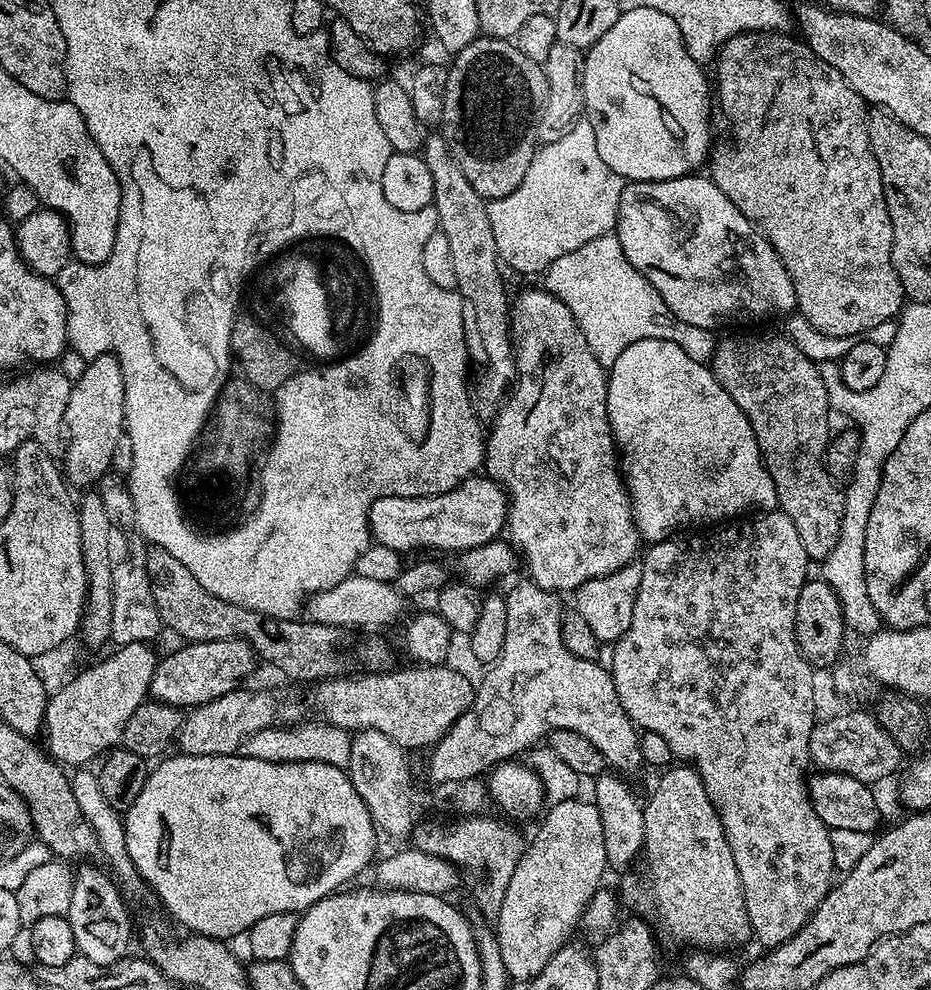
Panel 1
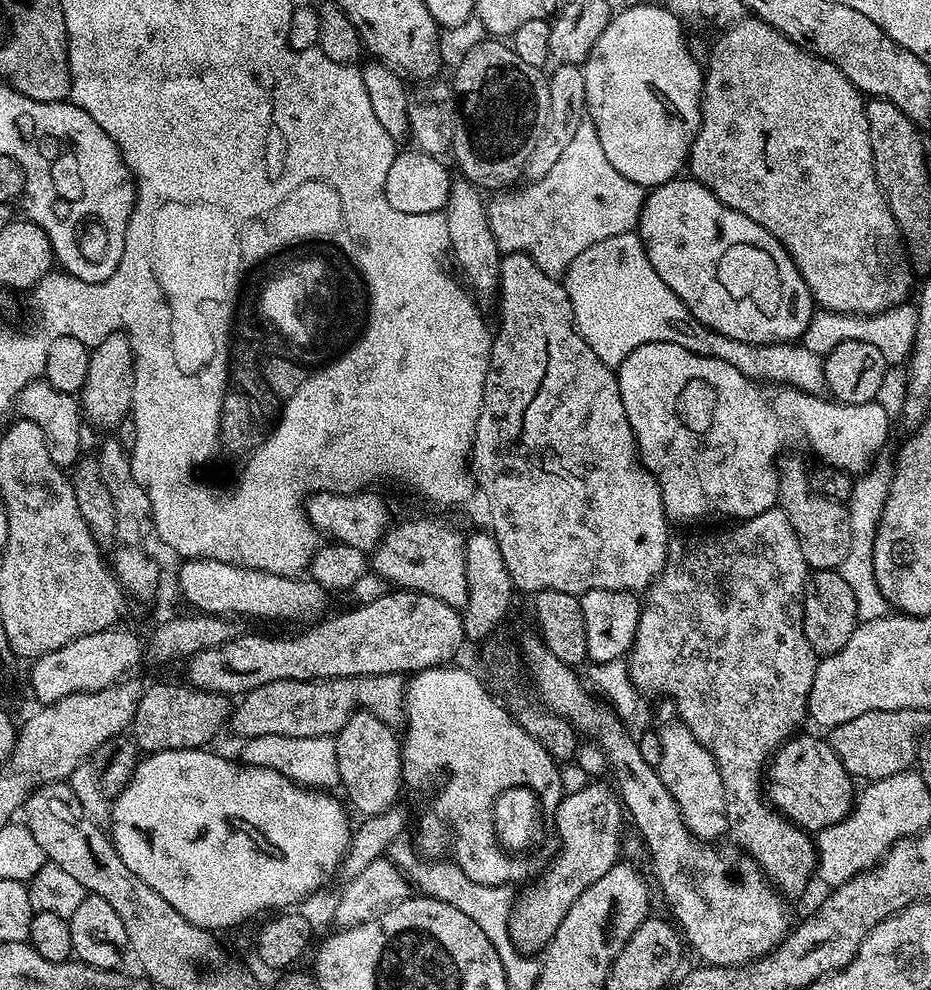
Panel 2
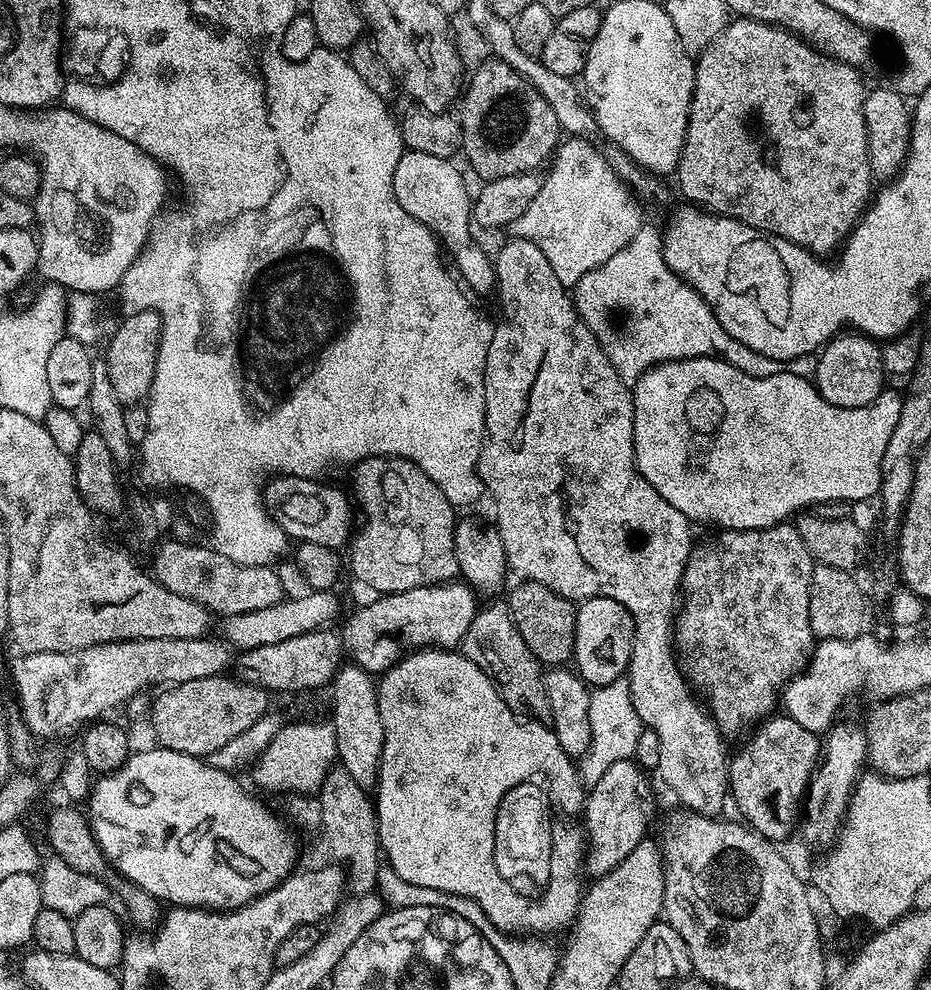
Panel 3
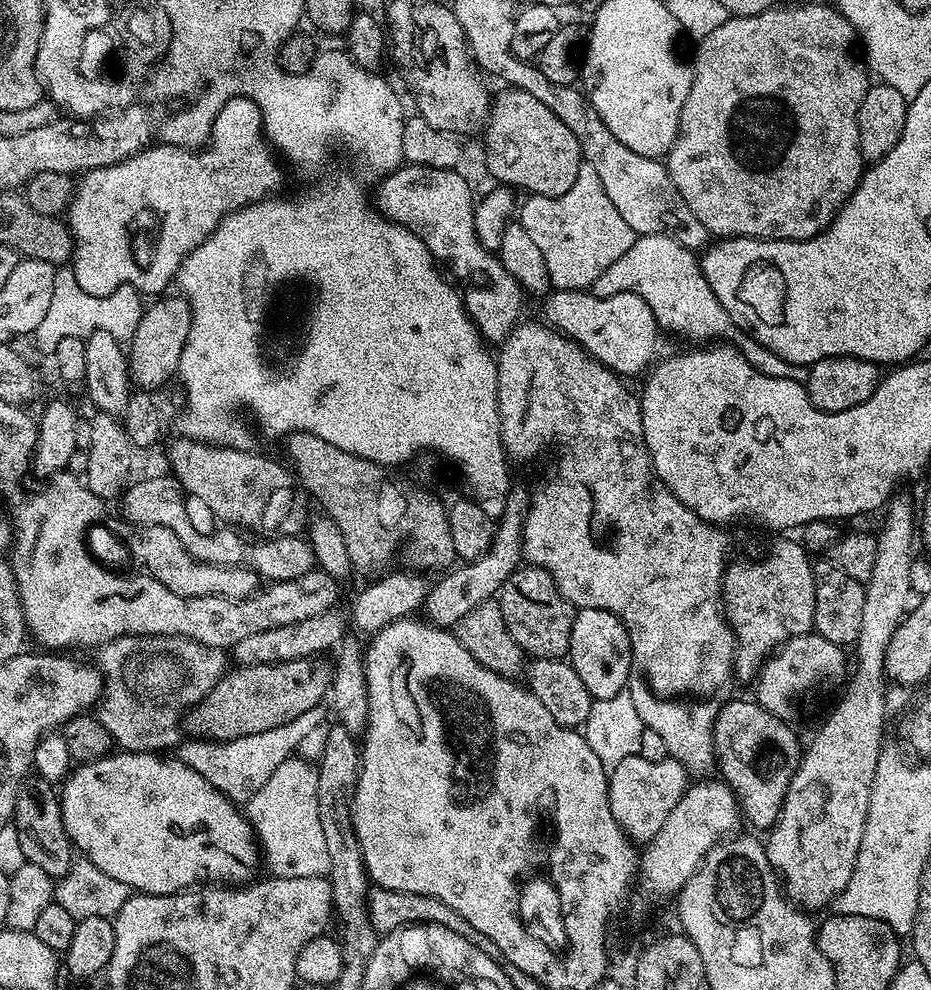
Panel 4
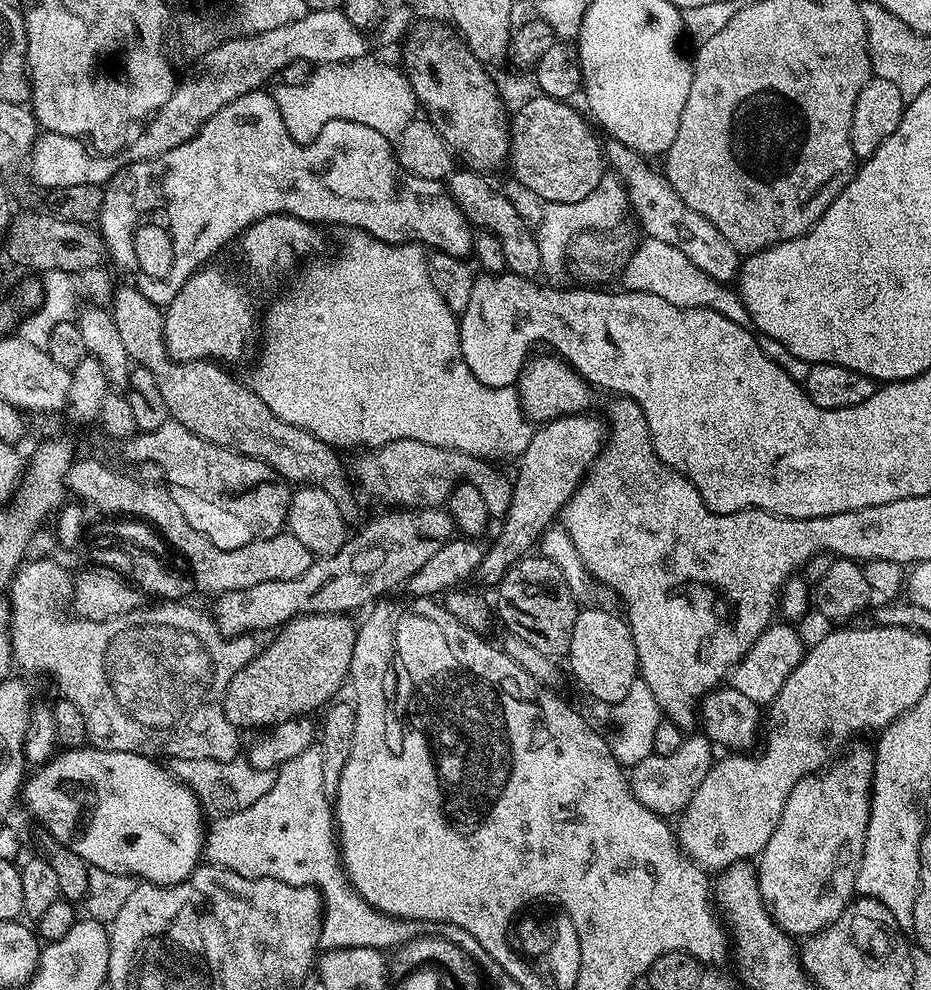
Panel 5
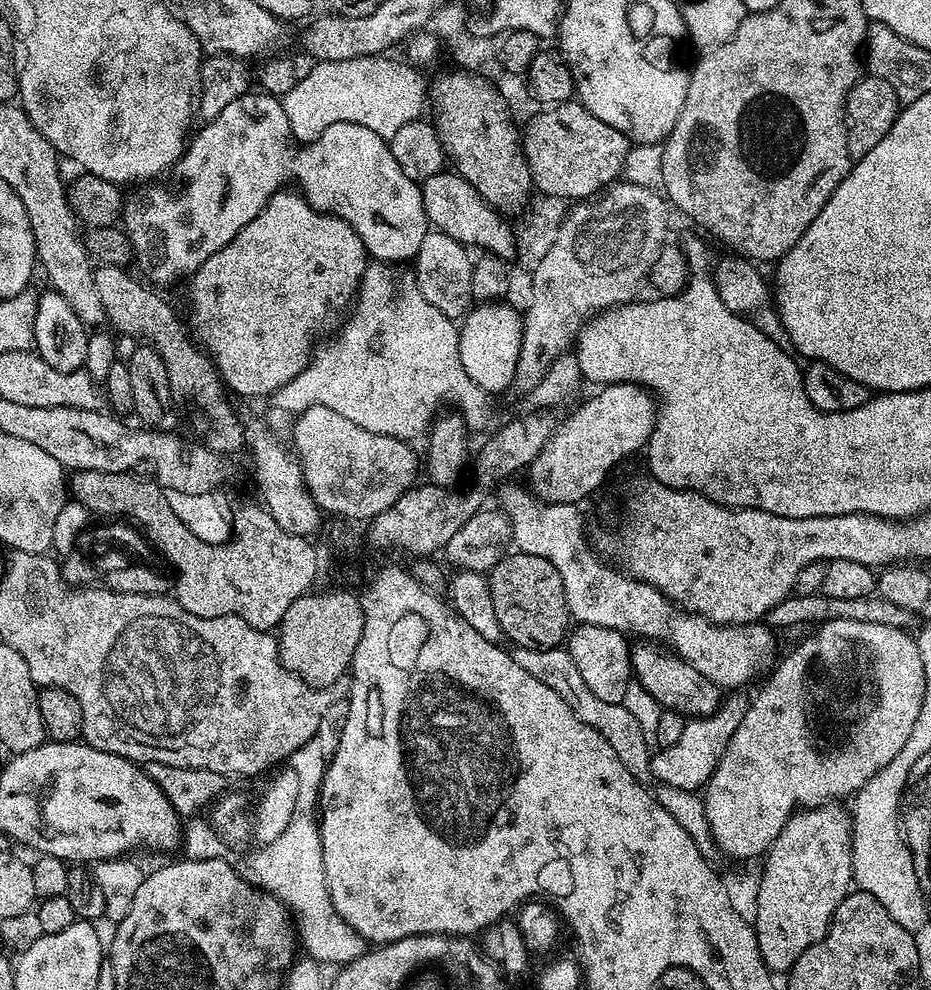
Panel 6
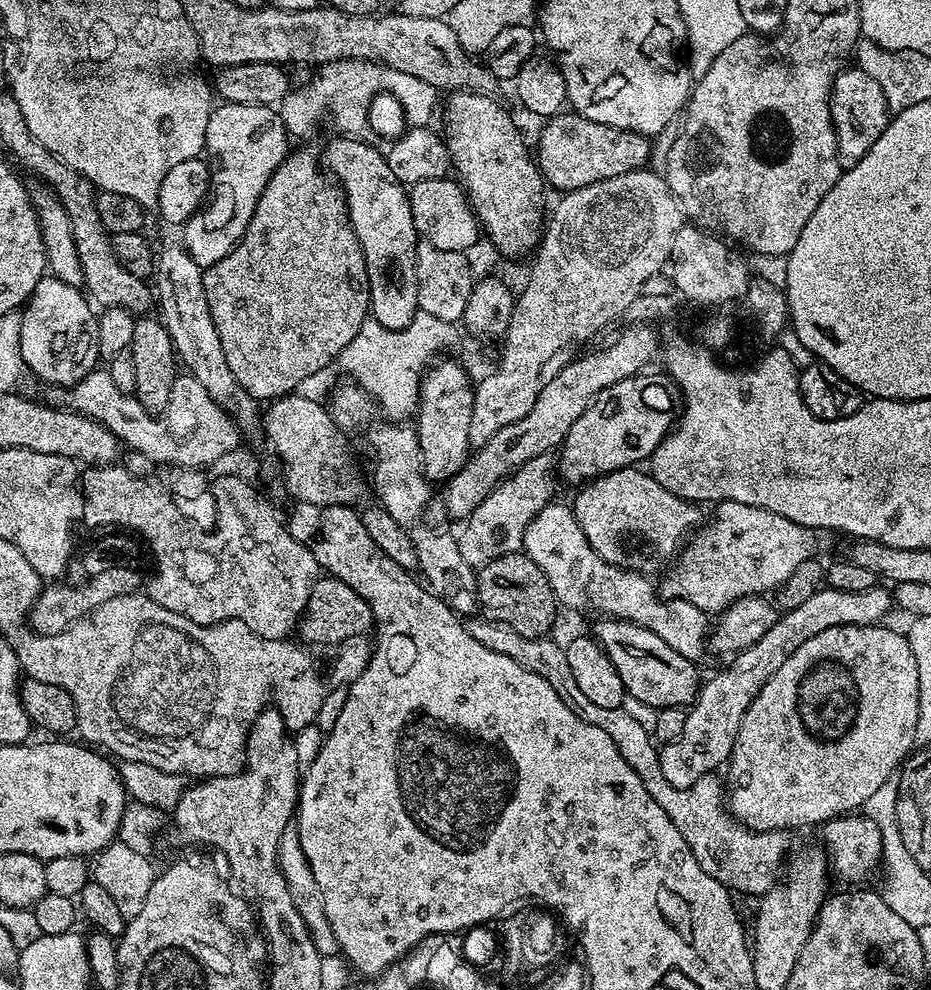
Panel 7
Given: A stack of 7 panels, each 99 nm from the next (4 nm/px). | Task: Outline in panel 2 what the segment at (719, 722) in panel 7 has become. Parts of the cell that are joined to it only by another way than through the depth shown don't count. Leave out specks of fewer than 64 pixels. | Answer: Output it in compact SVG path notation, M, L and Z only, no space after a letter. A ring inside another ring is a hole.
M590 782L582 790L561 796L554 817L554 836L560 839L560 853L540 880L533 879L529 888L521 890L520 897L512 904L512 912L507 913L508 933L522 953L543 953L578 894L594 886L594 882L621 859L620 831L624 824L626 828L626 813L619 795L609 785L608 789L600 783L604 782Z

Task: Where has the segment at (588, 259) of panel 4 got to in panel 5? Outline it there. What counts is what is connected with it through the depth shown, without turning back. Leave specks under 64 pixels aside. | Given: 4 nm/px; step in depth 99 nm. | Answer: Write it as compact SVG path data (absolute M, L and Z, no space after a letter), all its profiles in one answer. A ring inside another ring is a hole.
M605 174L603 178L600 179L598 182L598 186L591 192L590 194L586 194L586 198L582 198L582 202L570 202L569 204L550 204L545 203L543 205L544 213L540 216L540 225L535 225L534 231L536 234L536 241L538 242L538 254L540 255L540 267L542 269L543 275L548 276L560 276L564 272L564 264L566 268L566 261L568 260L568 246L571 244L572 239L577 236L578 234L582 234L583 232L607 232L610 228L615 228L617 225L621 223L620 220L624 216L626 216L626 209L628 208L628 194L623 184L620 183L619 179L615 175L612 174Z

